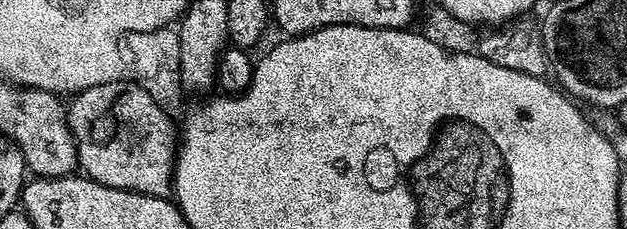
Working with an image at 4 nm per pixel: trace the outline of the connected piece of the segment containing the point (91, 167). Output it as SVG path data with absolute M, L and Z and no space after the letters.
M122 82L92 85L77 92L71 98L74 100L68 103L66 122L70 125L70 132L78 150L79 168L89 178L105 187L165 199L171 194L174 185L174 164L180 146L179 128L170 120L167 108L154 100L140 82Z

